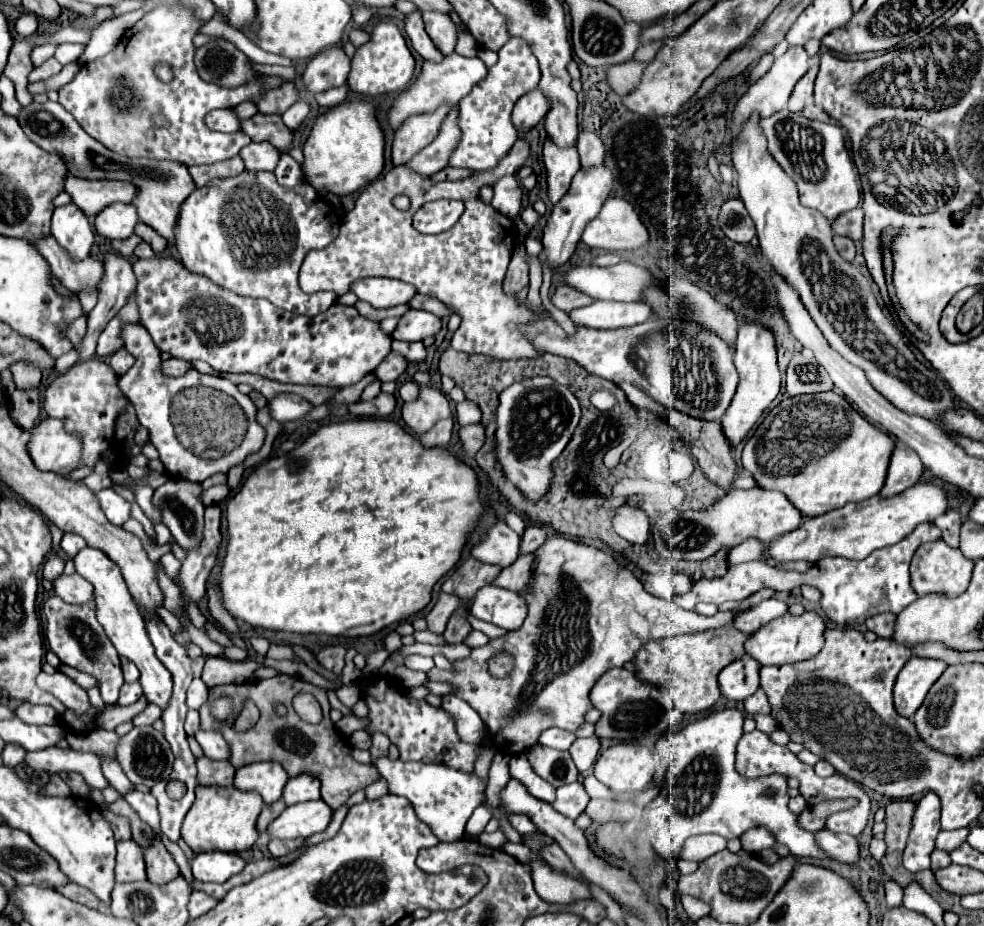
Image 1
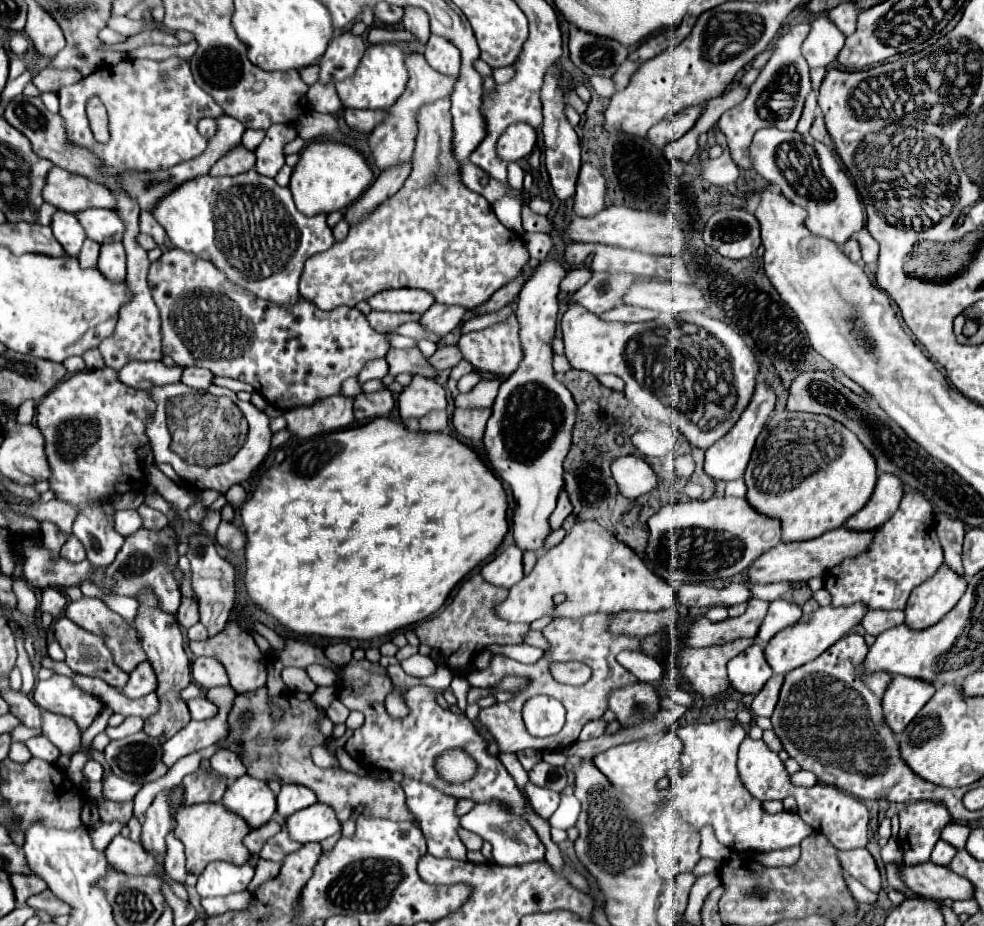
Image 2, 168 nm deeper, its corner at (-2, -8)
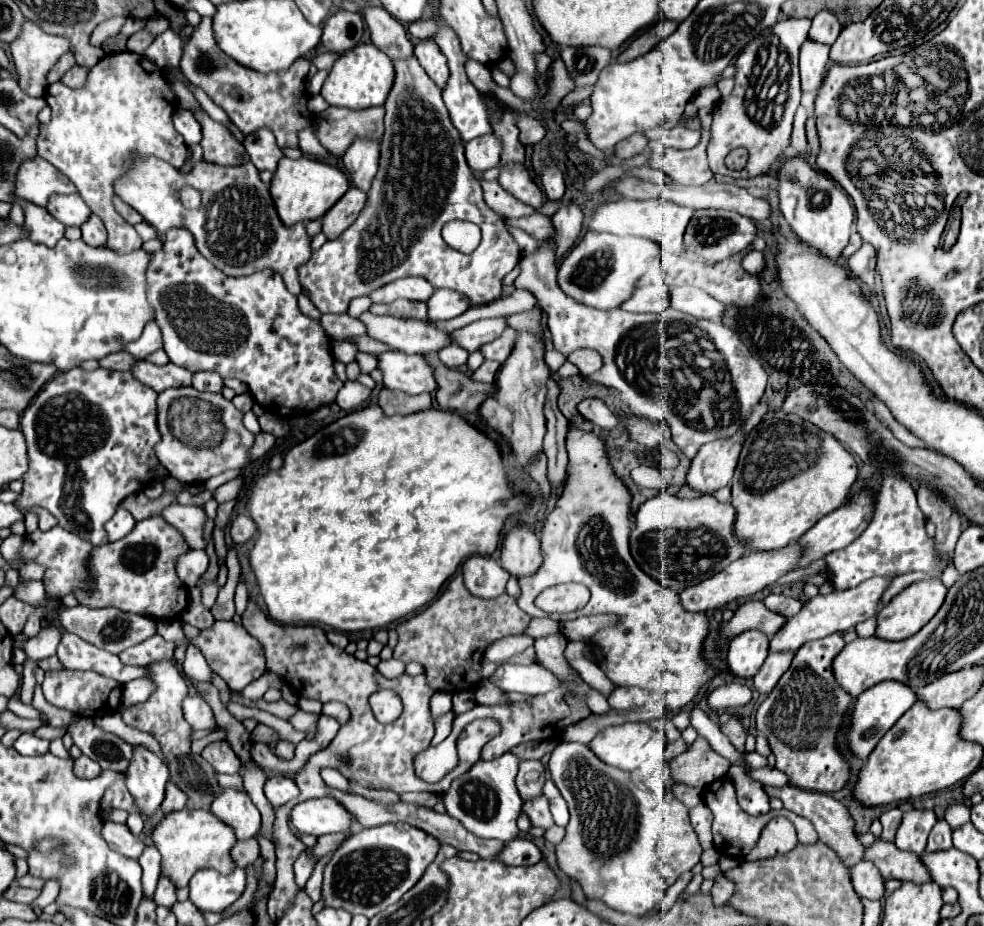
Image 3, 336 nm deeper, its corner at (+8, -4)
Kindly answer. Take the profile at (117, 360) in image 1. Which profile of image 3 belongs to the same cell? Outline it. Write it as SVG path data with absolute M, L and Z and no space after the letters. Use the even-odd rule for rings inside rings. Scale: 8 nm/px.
M138 360L132 364L130 372L138 382L142 382L144 386L150 386L156 392L162 392L172 386L190 386L192 382L192 372L172 362L158 366L148 360Z

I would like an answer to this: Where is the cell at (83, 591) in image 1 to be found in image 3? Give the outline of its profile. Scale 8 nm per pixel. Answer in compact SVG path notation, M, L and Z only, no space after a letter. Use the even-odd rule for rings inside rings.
M78 604L74 608L62 606L58 610L58 622L66 632L72 632L72 634L80 636L82 640L94 644L96 648L108 650L112 654L120 654L126 648L132 648L156 634L154 620L138 616L138 614L130 614L130 612L120 612L116 608L88 608L82 604Z

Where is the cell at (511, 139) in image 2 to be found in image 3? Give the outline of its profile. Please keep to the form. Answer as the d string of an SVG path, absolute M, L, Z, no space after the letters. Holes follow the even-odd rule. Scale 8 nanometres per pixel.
M492 132L466 142L466 160L472 170L490 170L498 166L502 154L502 140Z

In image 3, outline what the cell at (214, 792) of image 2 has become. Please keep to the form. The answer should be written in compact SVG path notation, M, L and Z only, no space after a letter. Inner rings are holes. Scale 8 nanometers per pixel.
M170 780L170 782L166 784L166 798L164 798L160 810L162 810L164 814L168 814L168 812L174 812L174 810L186 808L186 804L188 804L188 796L176 786L176 782Z

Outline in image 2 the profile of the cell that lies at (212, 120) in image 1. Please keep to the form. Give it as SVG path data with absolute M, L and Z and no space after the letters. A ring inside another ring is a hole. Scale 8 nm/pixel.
M202 118L198 122L198 132L204 136L204 138L212 138L214 132L216 132L216 122L214 118Z

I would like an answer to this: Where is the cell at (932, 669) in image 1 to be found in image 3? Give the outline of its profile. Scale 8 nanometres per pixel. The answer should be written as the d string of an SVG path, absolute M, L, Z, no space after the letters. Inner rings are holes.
M880 682L880 686L872 686L872 690L864 690L860 698L856 700L854 712L852 712L852 730L850 730L850 750L866 758L872 754L880 738L896 724L896 720L916 702L916 692L908 690L908 686L900 686L900 682Z

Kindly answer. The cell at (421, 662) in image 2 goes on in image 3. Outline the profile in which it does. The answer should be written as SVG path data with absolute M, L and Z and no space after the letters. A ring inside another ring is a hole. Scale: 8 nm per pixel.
M392 658L392 660L382 660L382 662L378 664L378 670L380 670L382 676L386 676L386 678L396 678L396 676L404 674L404 668L406 668L406 664L400 662L400 660L396 660L396 658Z

